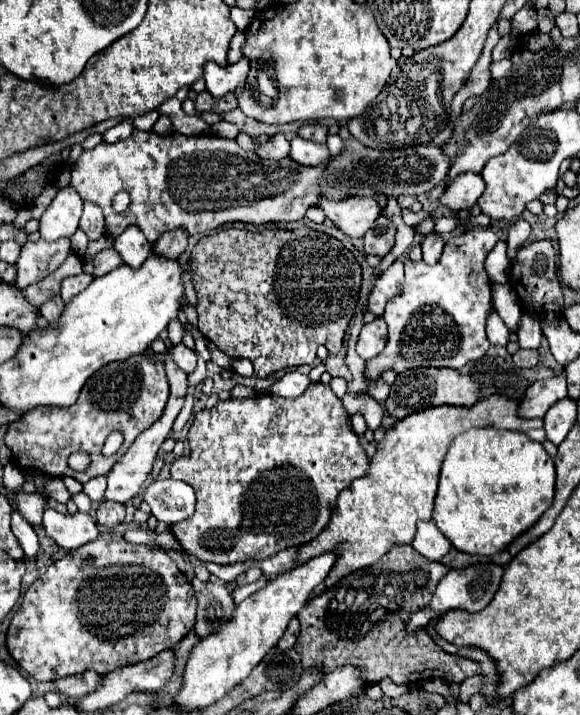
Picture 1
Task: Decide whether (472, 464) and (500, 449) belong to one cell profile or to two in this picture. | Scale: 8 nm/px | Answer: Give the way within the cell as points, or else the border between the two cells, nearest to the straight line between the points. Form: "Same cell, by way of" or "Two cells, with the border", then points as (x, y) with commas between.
Same cell, by way of (480, 463)

